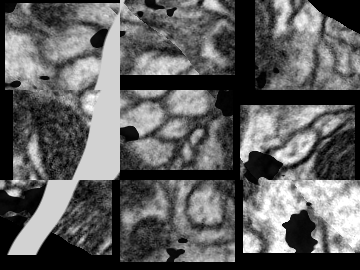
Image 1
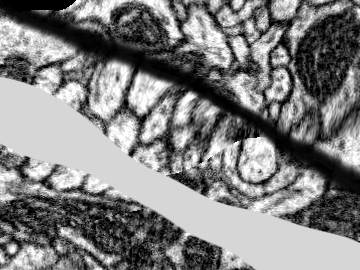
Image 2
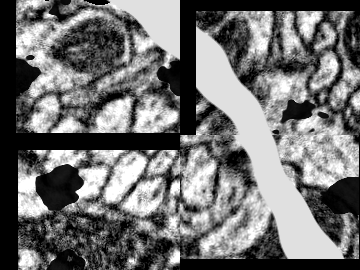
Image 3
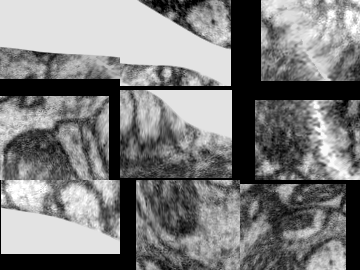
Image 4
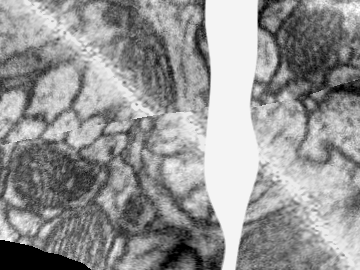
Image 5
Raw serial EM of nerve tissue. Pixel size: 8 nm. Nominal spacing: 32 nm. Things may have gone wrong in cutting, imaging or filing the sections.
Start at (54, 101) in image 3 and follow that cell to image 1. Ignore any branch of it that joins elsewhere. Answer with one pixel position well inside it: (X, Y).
(80, 39)

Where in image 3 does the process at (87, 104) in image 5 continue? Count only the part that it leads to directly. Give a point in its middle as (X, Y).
(153, 119)

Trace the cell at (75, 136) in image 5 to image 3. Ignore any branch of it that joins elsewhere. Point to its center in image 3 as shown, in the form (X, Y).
(130, 171)

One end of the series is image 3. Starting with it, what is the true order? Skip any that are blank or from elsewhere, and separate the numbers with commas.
3, 2, 1, 4, 5

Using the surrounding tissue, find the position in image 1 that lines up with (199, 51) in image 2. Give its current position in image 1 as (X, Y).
(287, 51)

